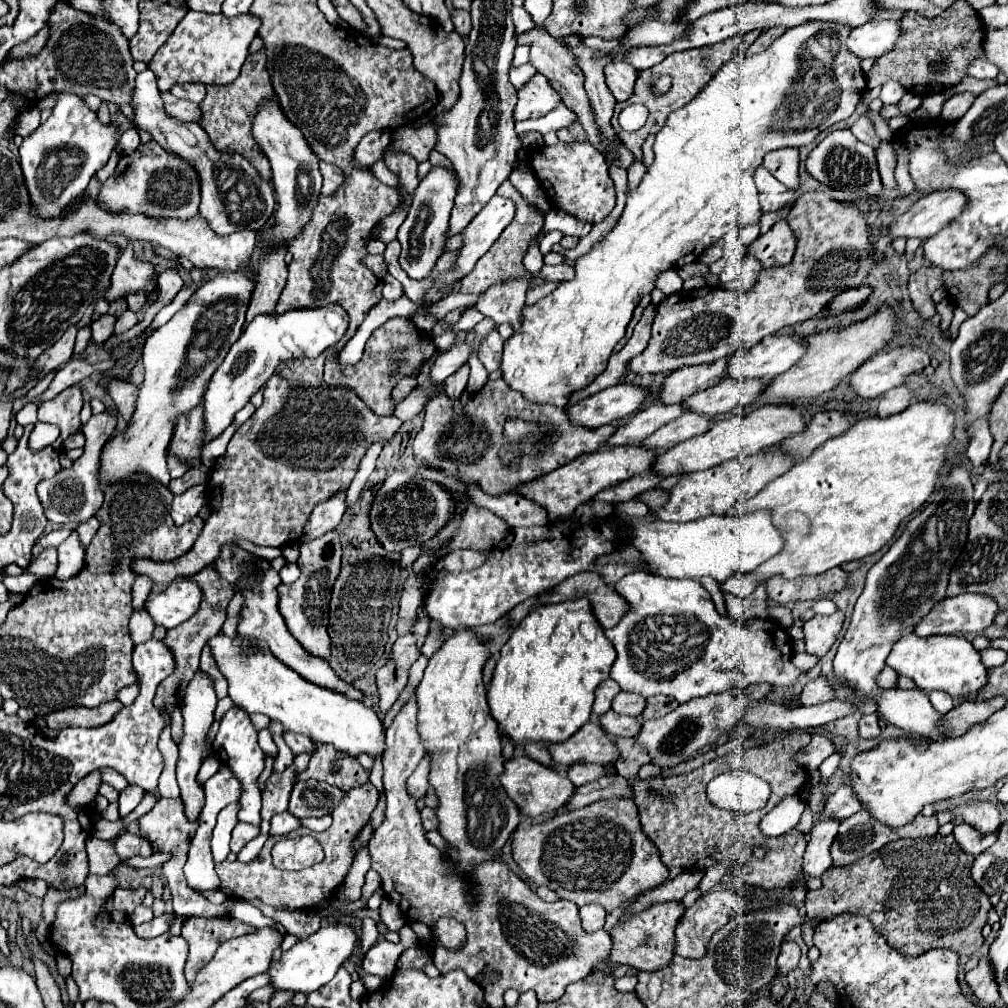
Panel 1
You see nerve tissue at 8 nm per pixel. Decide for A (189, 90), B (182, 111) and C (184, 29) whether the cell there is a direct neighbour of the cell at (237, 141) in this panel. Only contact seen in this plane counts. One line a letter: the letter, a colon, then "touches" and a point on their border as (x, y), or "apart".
A: touches (205, 95)
B: touches (201, 113)
C: touches (234, 79)

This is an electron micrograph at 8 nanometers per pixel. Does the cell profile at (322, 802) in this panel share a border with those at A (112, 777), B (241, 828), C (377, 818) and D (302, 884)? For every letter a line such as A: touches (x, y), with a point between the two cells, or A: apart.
A: apart
B: apart
C: apart
D: touches (337, 804)

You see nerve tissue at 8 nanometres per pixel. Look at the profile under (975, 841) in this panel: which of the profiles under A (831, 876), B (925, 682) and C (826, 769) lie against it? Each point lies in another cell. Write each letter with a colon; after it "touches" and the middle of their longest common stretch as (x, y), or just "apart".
A: touches (961, 846)
B: apart
C: apart

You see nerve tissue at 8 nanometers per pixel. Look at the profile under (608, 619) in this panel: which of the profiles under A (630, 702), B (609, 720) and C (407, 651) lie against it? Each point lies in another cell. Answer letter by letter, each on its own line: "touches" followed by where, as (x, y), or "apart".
A: apart
B: apart
C: apart

